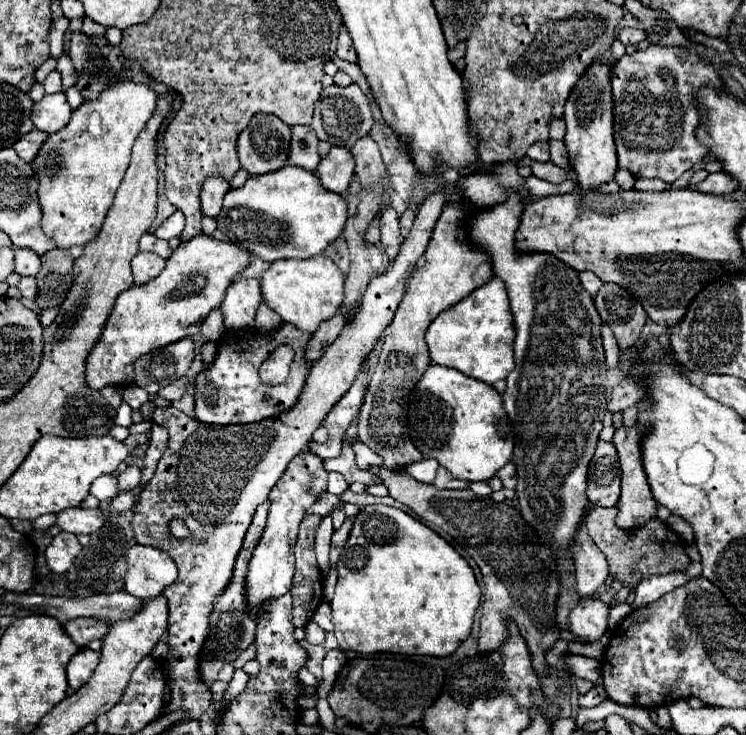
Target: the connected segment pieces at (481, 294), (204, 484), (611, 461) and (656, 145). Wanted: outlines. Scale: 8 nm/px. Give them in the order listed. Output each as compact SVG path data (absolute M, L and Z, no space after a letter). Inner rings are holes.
M491 277L489 283L475 289L463 301L443 311L427 329L425 341L429 345L431 361L435 365L457 369L473 379L493 385L499 379L505 379L515 361L513 361L513 315L509 313L509 299L505 285Z
M431 193L423 201L397 257L389 263L385 273L373 277L357 313L353 313L351 321L343 327L337 341L325 349L321 361L313 365L297 405L289 411L249 425L207 425L171 405L155 409L153 423L169 431L169 443L159 459L155 475L143 487L139 501L133 507L133 535L137 543L169 553L179 569L177 581L163 593L169 601L169 657L165 657L167 703L163 713L185 707L189 711L187 719L197 719L207 711L211 691L201 685L197 677L197 655L209 633L209 613L215 595L219 595L231 579L235 557L251 525L253 513L267 501L271 487L281 479L289 461L309 447L313 431L321 427L327 413L343 393L349 391L363 369L367 355L377 345L401 303L405 281L413 273L417 259L425 253L443 205L445 197L441 193ZM173 517L185 519L193 533L191 539L179 541L169 537L167 523Z
M599 441L597 451L589 465L589 481L587 481L587 497L591 505L613 507L619 501L619 483L621 469L619 457L613 443Z
M651 45L645 51L623 55L615 63L611 71L613 129L621 169L631 171L637 179L659 177L671 185L709 155L707 147L695 139L699 115L693 99L701 85L719 87L721 77L691 49Z

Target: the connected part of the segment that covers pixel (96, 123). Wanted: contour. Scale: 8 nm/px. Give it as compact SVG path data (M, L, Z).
M123 79L103 91L97 101L85 101L77 111L73 111L69 125L65 125L65 129L61 129L59 133L49 135L45 145L41 145L37 157L31 163L39 181L37 197L41 205L41 229L49 239L55 241L59 249L85 247L89 241L99 237L101 225L107 217L109 207L113 205L113 197L119 189L119 183L125 177L133 141L137 139L145 123L151 119L155 111L155 101L157 93L151 87Z

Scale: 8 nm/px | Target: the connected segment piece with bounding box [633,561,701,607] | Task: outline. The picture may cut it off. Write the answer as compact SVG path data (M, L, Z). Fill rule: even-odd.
M691 561L687 571L675 571L675 573L669 573L665 575L652 575L643 579L637 589L635 589L635 607L643 607L643 605L649 605L653 601L657 601L663 593L667 593L687 583L691 577L699 577L701 575L701 563L697 561Z

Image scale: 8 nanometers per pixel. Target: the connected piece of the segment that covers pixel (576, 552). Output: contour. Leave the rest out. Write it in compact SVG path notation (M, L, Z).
M585 525L577 531L573 545L573 563L577 571L577 593L579 597L595 597L597 589L609 577L609 565L603 553L587 535Z

